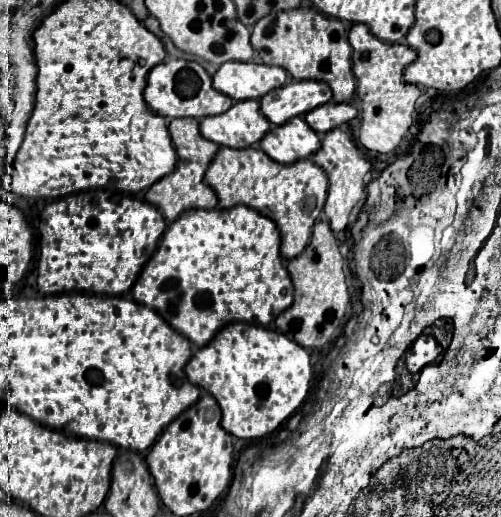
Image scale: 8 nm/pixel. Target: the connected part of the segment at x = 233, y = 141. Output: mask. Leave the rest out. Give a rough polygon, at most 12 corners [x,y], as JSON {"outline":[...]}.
{"outline":[[258,101],[234,103],[202,119],[200,131],[222,147],[246,149],[270,131]]}

